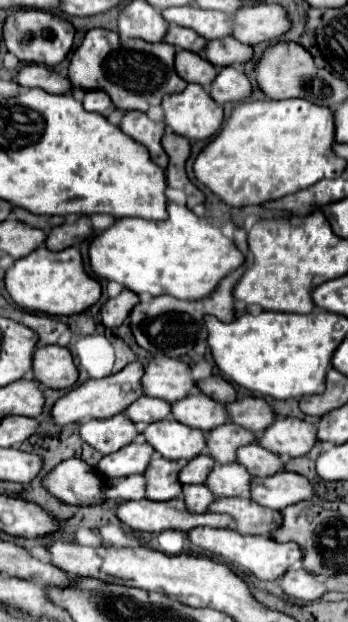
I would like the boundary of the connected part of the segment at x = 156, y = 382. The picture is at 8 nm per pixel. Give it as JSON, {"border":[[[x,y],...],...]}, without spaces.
{"border":[[[154,356],[152,360],[142,360],[146,374],[142,378],[144,392],[166,402],[176,402],[196,390],[196,380],[190,374],[190,366],[182,360],[168,356]]]}

